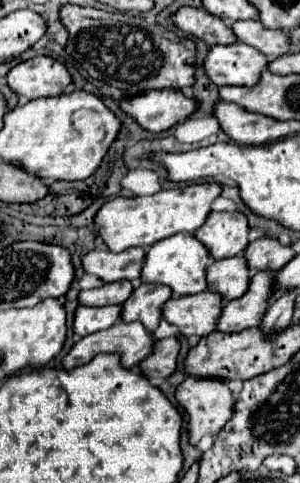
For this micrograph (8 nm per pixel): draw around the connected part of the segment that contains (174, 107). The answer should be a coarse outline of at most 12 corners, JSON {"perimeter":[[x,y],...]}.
{"perimeter":[[180,89],[122,99],[142,129],[160,133],[190,117],[196,103]]}

